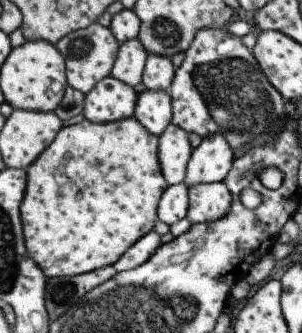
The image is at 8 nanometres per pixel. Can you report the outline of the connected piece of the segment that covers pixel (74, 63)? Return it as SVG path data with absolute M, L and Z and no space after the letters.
M97 22L60 38L55 48L64 56L67 86L85 94L99 79L110 74L119 45L111 31Z

